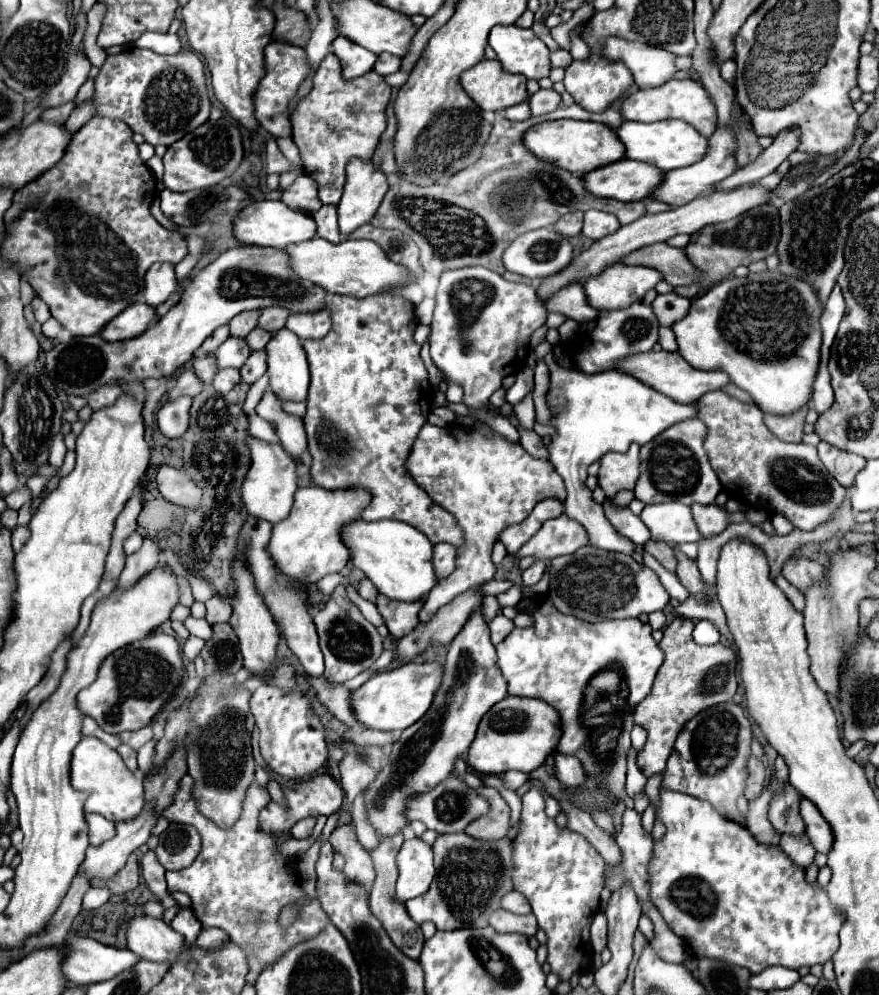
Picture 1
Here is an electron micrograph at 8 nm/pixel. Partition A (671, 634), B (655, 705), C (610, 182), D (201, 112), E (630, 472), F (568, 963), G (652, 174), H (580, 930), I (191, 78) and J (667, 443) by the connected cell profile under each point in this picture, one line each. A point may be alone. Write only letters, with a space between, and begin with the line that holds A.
A B
C G
D I
E
F H
J

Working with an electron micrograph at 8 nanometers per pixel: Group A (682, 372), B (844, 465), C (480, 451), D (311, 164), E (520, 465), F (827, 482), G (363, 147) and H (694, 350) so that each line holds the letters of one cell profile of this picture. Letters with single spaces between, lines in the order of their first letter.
A
B
C E
D G
F
H

